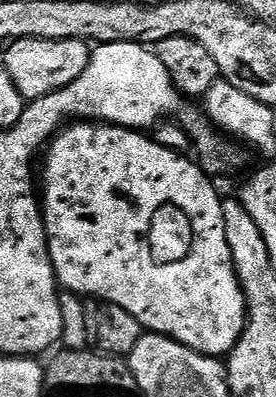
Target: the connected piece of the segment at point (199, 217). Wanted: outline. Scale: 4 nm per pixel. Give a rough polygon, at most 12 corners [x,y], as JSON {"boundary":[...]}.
{"boundary":[[131,127],[47,144],[56,282],[227,356],[222,195]]}

